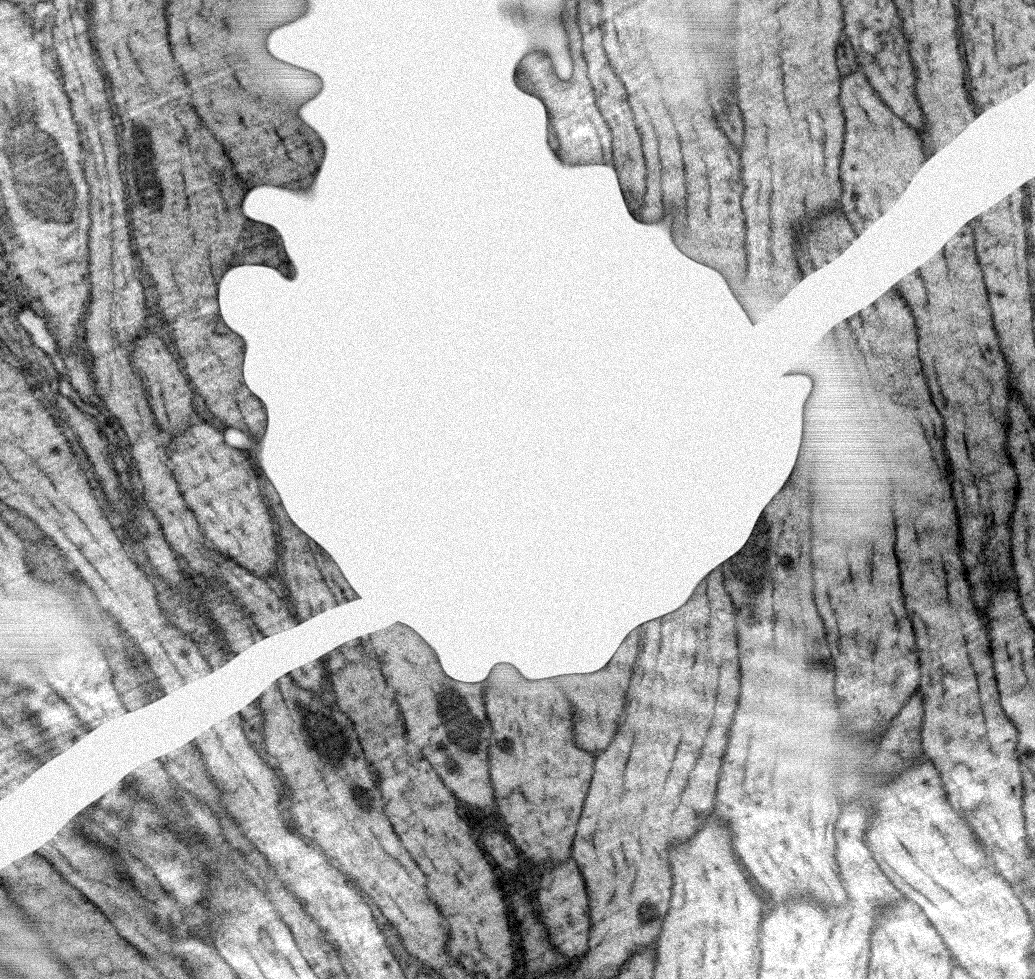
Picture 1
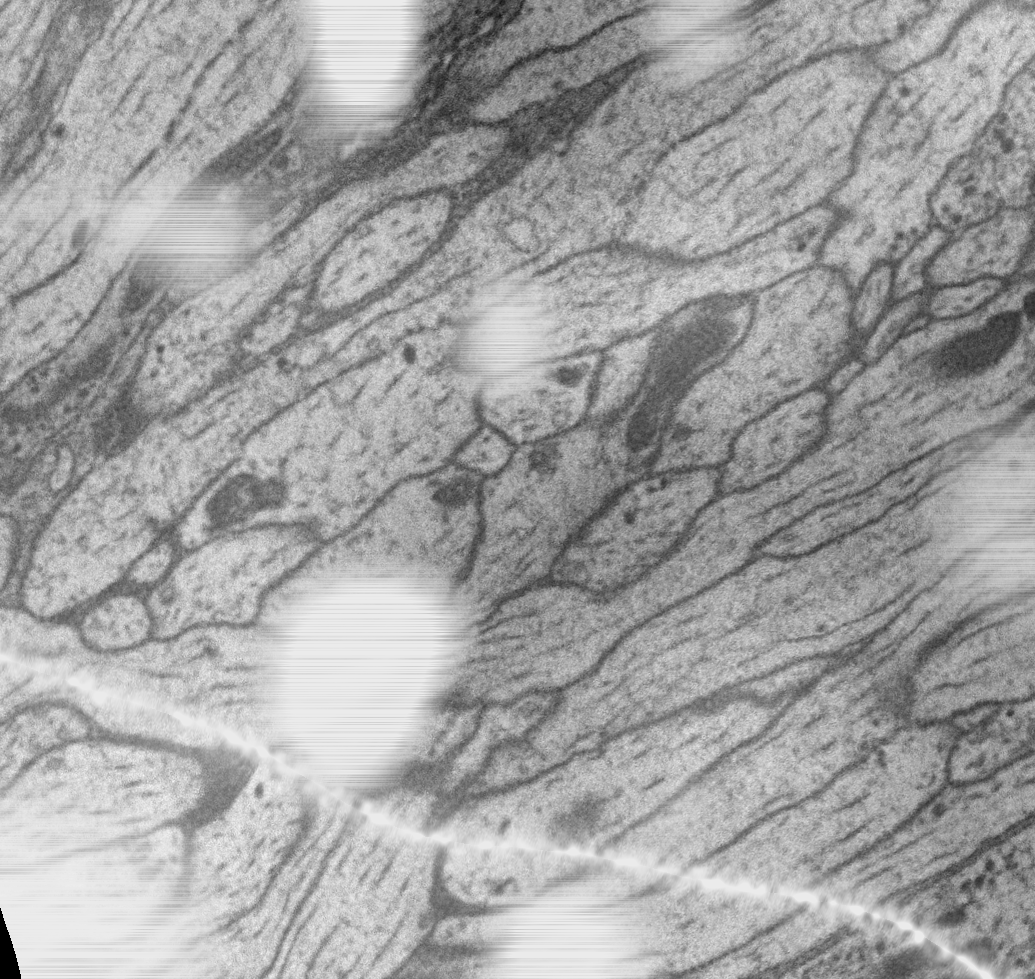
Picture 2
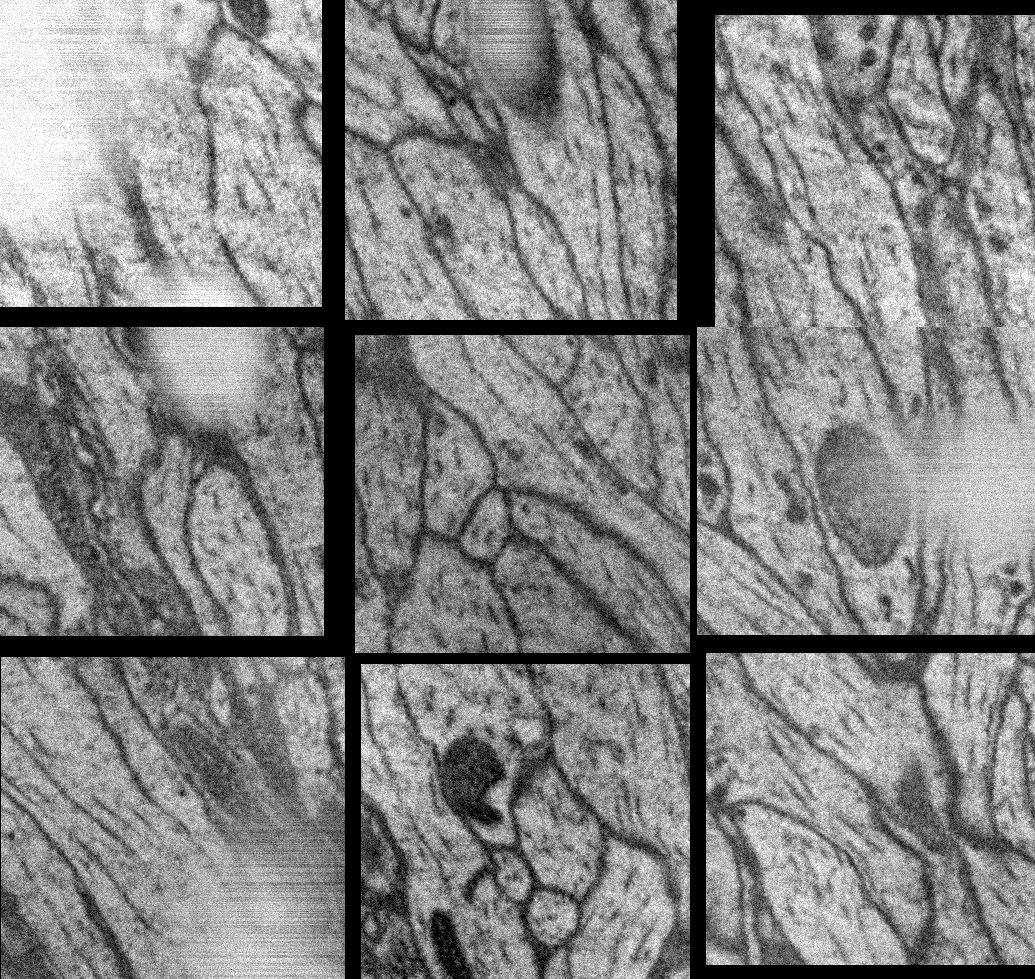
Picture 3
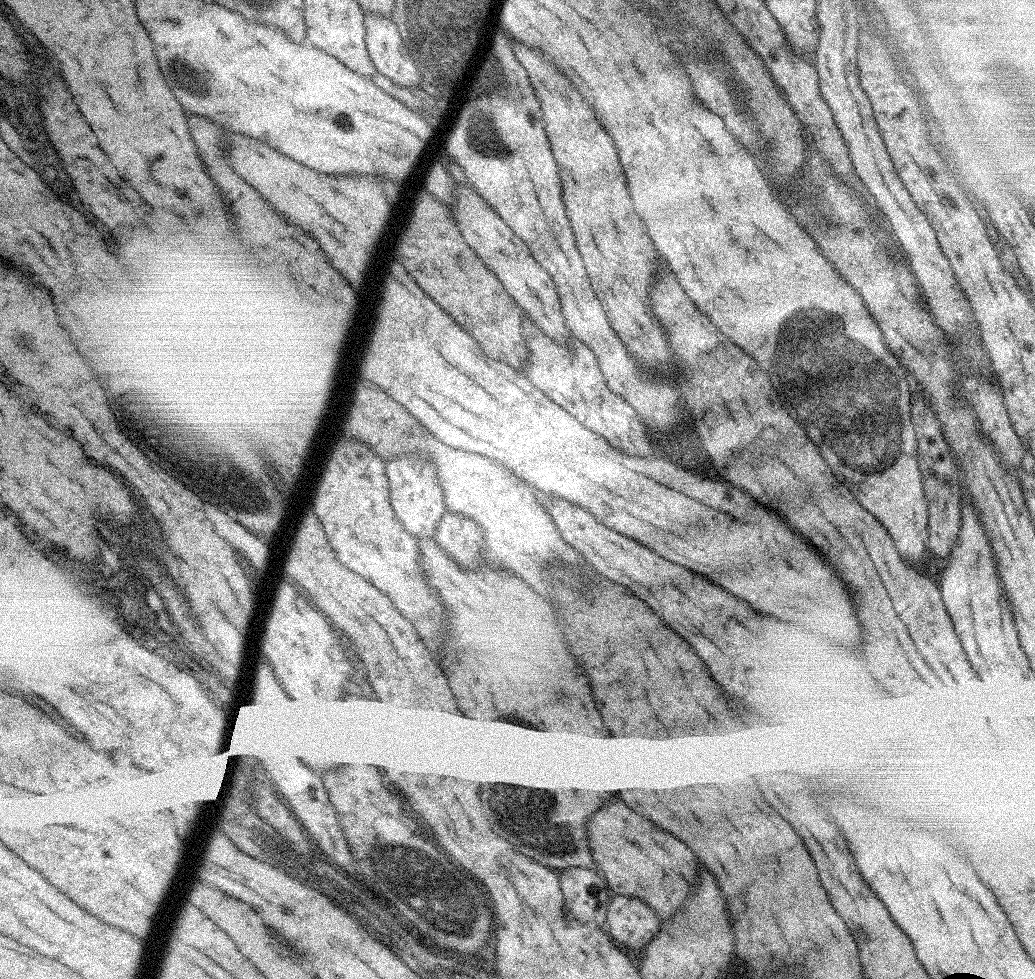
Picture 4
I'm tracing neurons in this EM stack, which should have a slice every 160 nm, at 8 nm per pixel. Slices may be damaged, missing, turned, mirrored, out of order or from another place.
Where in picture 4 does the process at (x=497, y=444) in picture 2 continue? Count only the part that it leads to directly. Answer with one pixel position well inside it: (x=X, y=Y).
(x=460, y=536)

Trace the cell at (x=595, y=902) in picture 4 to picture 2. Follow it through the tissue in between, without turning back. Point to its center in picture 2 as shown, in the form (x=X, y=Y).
(x=155, y=563)

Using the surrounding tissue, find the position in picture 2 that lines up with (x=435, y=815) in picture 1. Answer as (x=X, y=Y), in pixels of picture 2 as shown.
(x=187, y=477)

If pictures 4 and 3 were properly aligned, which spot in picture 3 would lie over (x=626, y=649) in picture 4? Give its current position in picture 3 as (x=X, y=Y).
(x=604, y=704)

